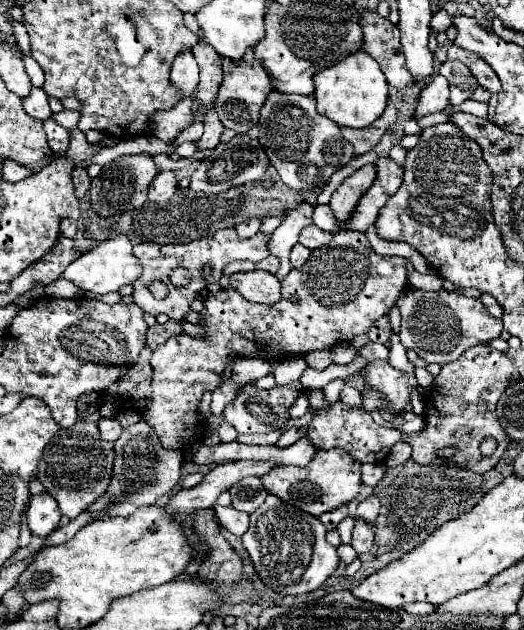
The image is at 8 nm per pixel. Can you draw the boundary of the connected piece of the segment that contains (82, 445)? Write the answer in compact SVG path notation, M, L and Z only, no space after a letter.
M76 423L68 429L60 429L46 445L38 467L38 481L58 501L60 511L74 519L106 491L112 473L112 459L112 443L100 439L98 427L94 423Z

